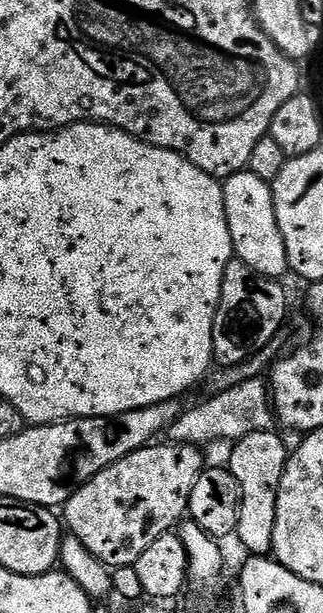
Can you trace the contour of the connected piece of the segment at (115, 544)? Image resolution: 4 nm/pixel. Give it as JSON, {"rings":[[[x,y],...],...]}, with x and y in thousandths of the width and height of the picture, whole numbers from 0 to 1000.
{"rings":[[[498,724],[455,726],[307,768],[195,825],[198,861],[331,923],[421,923],[430,905],[480,879],[545,865],[582,838],[591,794],[641,759],[632,737],[604,726]]]}

